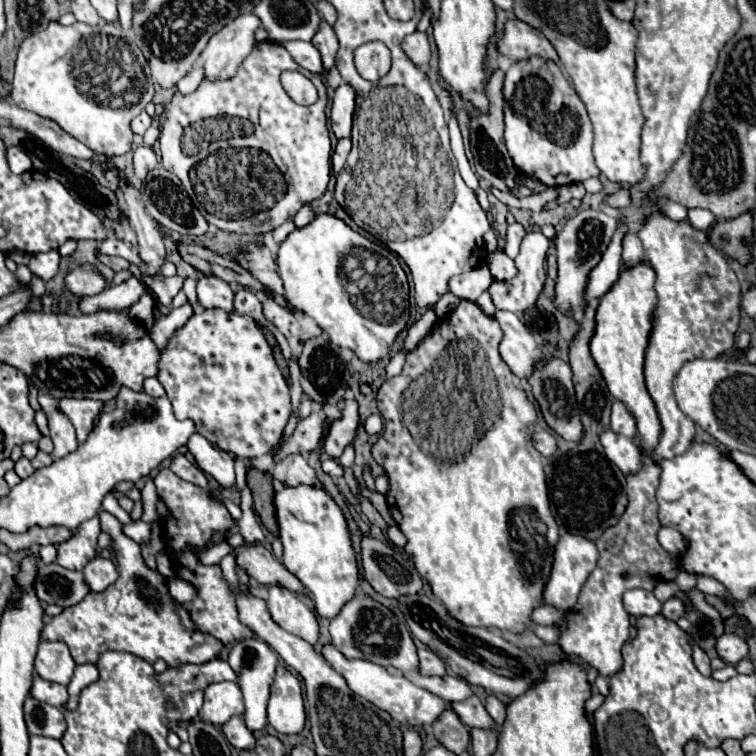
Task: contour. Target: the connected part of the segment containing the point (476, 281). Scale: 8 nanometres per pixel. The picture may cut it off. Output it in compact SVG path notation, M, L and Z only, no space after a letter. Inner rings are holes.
M480 264L472 272L462 272L450 278L448 288L454 296L466 298L466 300L478 300L480 294L492 284L492 274L486 264Z

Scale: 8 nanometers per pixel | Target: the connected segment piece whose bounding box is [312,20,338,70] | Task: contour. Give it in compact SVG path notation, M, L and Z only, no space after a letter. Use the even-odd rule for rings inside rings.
M326 20L320 22L320 28L318 28L318 32L314 34L312 44L320 50L324 68L330 70L332 64L334 64L334 56L336 56L336 52L338 52L338 40L336 40L336 34L334 34L332 26L330 26Z

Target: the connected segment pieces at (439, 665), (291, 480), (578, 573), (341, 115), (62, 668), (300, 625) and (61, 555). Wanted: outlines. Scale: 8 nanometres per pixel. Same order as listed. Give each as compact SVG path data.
M422 648L418 650L420 656L420 672L424 676L444 676L446 674L446 664L442 658L438 658L432 650Z
M290 454L284 460L280 460L272 474L276 480L288 486L296 484L318 484L316 472L308 466L306 458L302 454Z
M570 532L562 534L556 548L554 548L554 566L552 566L552 572L550 572L548 582L544 586L544 592L542 592L544 604L554 606L562 612L568 612L576 604L580 588L582 588L584 580L588 578L588 574L592 572L592 568L596 566L596 560L598 560L598 550L592 540L588 540L584 536L570 534Z
M342 84L336 88L334 98L332 98L332 130L338 138L350 136L352 128L352 116L354 116L354 100L356 100L356 90L350 84Z
M42 642L42 648L38 648L34 668L40 678L66 686L74 674L74 666L64 642Z
M270 586L266 604L272 620L278 626L282 626L294 636L308 640L310 644L316 644L318 640L316 616L296 594L282 586Z
M94 516L92 520L80 524L80 528L74 532L72 538L56 546L58 548L56 562L68 570L80 572L96 556L98 536L100 536L100 522L98 516Z

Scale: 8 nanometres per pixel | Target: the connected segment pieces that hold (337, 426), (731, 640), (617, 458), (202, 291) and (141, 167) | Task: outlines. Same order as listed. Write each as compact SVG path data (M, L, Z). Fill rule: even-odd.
M344 400L342 416L330 424L328 434L324 436L322 444L324 450L332 458L338 458L344 452L344 448L354 440L356 426L358 426L358 404L356 400Z
M724 634L718 638L716 650L718 656L728 664L738 664L742 658L748 656L748 642L738 634Z
M606 430L600 434L600 442L604 446L604 454L608 456L608 460L612 460L624 474L632 474L640 470L642 456L634 440L616 434L612 430Z
M202 276L198 280L198 302L204 308L222 308L226 312L232 310L234 292L228 282L220 280L218 276Z
M148 146L136 148L136 152L134 152L134 174L138 180L144 180L146 174L156 168L156 164L158 164L158 158L156 158L152 148L148 148Z

